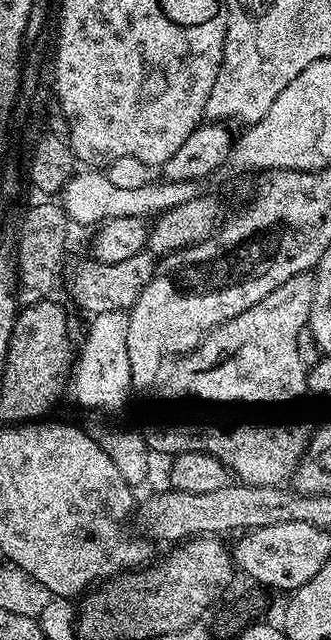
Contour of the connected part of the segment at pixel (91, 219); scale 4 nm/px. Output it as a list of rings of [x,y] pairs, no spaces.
[[[82,169],[75,172],[60,192],[60,204],[73,224],[75,222],[78,225],[94,223],[100,225],[112,218],[147,218],[161,214],[174,206],[193,201],[192,193],[196,193],[198,189],[200,189],[198,180],[167,181],[158,179],[144,184],[143,187],[123,190],[113,186],[105,172],[98,169]]]

